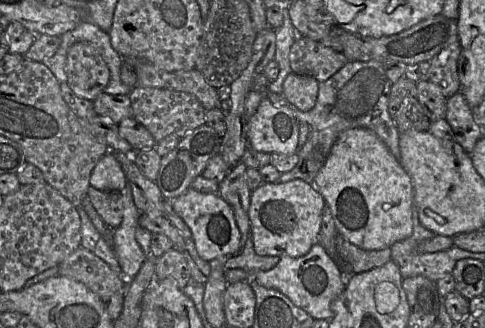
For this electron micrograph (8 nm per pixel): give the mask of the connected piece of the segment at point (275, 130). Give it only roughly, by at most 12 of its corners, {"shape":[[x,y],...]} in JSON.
{"shape":[[263,98],[246,121],[247,147],[295,154],[299,123]]}

